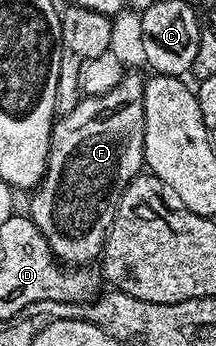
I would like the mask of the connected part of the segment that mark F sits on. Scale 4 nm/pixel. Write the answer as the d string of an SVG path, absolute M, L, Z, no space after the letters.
M125 73L121 82L104 95L90 95L81 97L80 103L77 104L69 114L62 114L57 117L52 128L52 143L48 149L48 167L44 173L44 178L35 190L31 191L32 211L30 217L38 229L42 232L42 236L46 236L46 244L50 244L52 254L56 257L57 262L67 264L72 268L84 268L101 257L102 247L108 230L114 224L114 216L118 208L118 200L122 196L122 192L130 184L130 180L134 180L137 174L145 169L144 164L144 84L145 75Z

